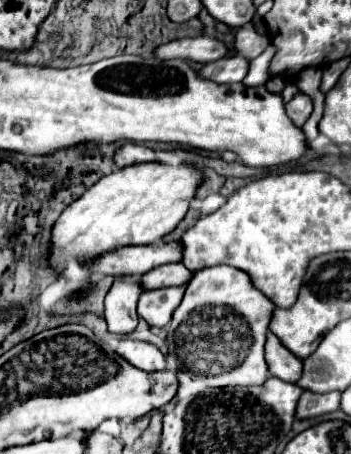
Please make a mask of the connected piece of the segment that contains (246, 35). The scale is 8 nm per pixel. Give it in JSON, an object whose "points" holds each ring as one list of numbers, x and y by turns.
{"points":[[245,25,241,27,241,31,237,33,237,41,235,41,235,49,237,53,245,55,247,59,255,59,259,53,263,53,263,49,267,47,269,39,259,35,253,25]]}

